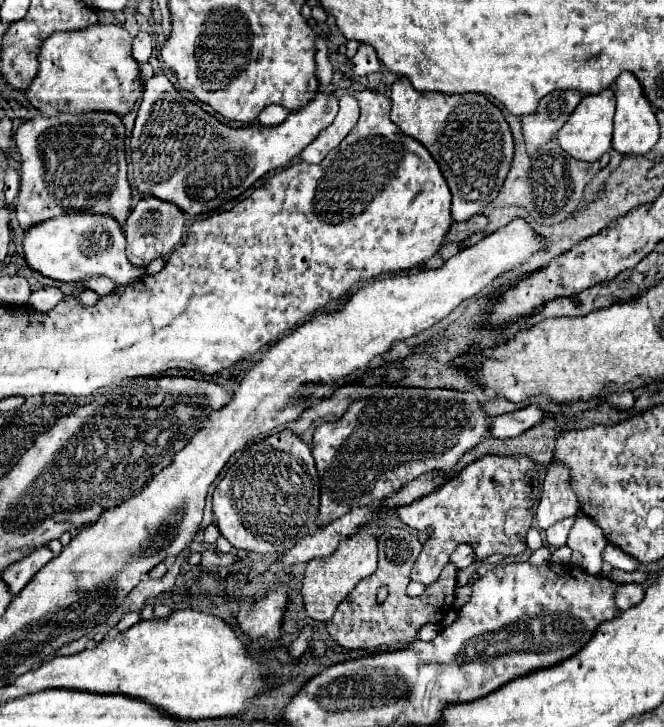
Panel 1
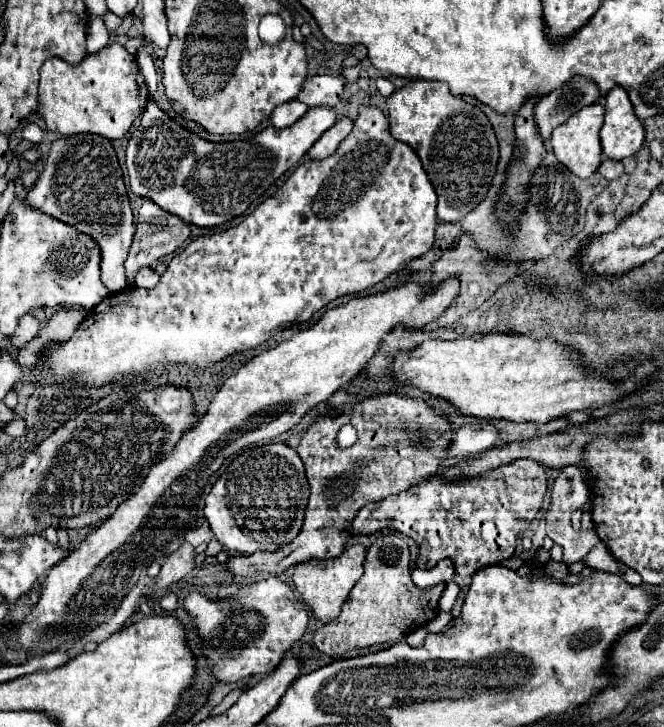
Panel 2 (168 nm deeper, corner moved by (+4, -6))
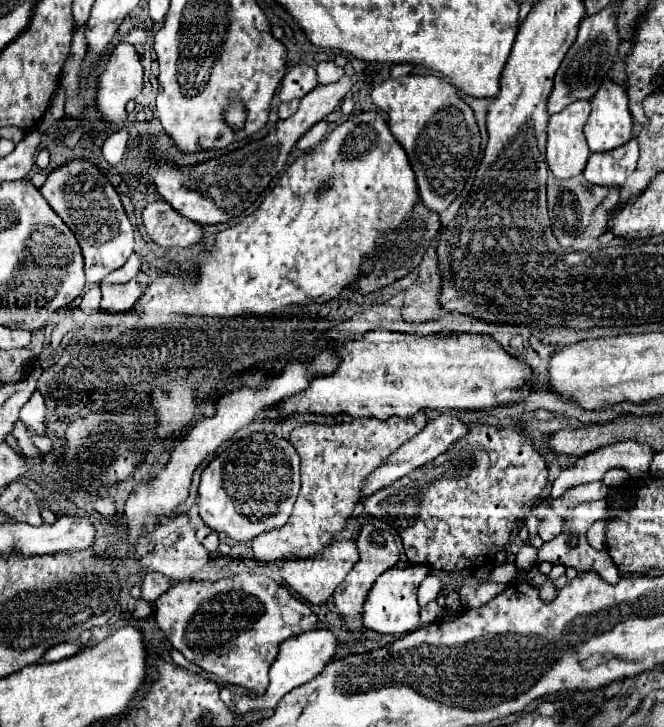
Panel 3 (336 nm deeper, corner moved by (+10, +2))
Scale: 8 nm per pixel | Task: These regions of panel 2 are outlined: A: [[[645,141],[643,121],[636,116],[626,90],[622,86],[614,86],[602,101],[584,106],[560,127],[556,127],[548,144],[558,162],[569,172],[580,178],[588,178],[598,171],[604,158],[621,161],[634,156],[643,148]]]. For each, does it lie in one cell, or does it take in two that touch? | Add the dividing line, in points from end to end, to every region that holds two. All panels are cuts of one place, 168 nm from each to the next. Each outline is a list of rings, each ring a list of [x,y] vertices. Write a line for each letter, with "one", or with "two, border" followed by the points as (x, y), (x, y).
A: two, border (602, 101), (604, 116), (599, 130), (599, 137), (604, 157)

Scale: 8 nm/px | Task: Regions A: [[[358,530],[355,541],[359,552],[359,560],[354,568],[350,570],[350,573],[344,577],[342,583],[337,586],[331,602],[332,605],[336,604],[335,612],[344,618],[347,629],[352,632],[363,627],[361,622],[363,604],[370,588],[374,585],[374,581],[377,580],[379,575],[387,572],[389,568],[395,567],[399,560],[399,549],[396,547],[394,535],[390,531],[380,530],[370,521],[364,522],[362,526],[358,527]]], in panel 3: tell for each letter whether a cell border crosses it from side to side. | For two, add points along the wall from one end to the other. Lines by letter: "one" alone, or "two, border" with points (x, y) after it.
A: one

